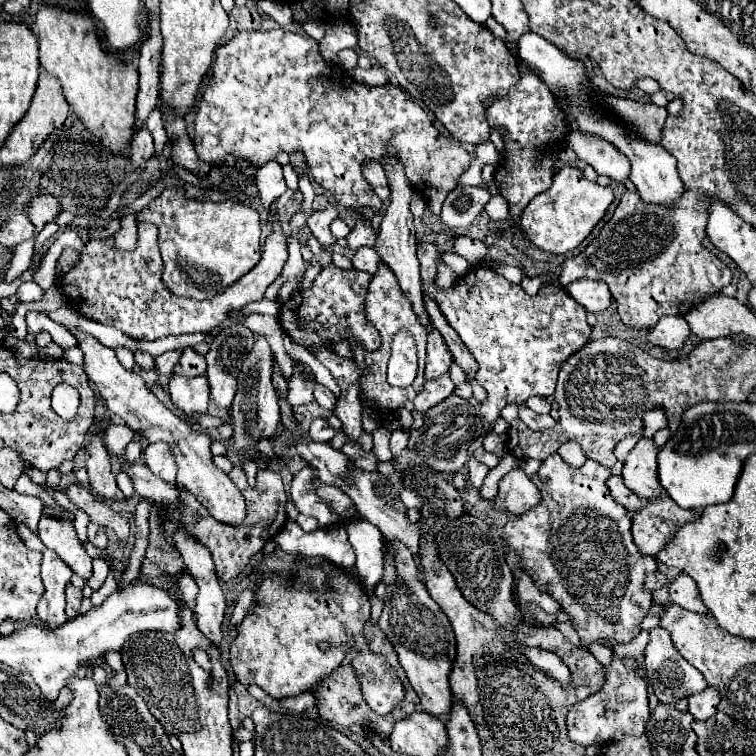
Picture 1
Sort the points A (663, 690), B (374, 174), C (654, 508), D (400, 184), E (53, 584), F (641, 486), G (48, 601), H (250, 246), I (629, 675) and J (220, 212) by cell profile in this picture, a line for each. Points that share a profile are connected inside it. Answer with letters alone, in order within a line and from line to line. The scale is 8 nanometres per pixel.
A
B
C
D
E G
F
H J
I

